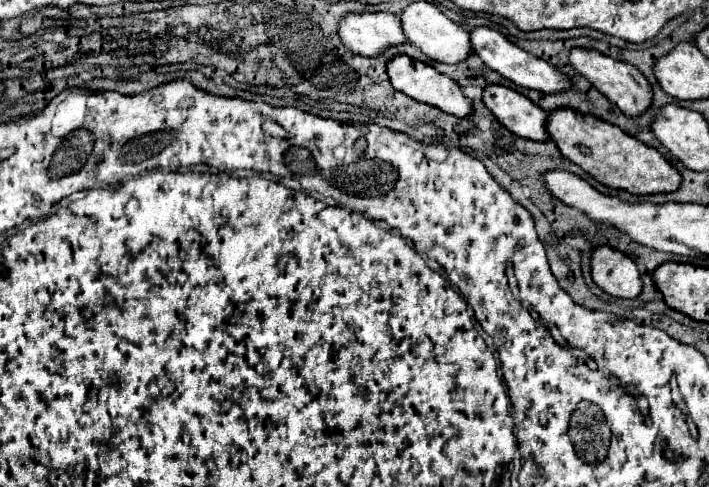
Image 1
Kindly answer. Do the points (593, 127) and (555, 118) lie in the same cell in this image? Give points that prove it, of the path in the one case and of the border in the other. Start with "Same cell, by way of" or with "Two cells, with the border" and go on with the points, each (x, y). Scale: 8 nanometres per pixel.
Same cell, by way of (574, 122)

